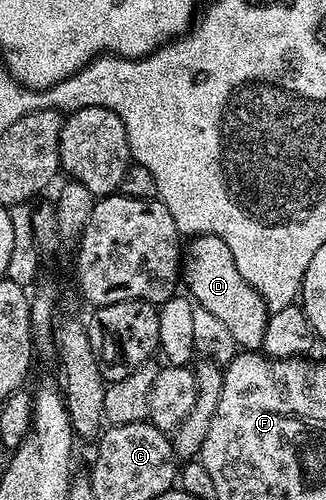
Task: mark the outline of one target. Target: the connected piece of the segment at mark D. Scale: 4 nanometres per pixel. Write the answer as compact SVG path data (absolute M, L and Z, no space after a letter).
M216 235L193 236L182 249L181 268L183 283L192 301L215 315L233 336L236 347L244 351L258 351L264 342L265 326L270 313L267 304L259 294L241 277L241 272L233 260L223 239Z

